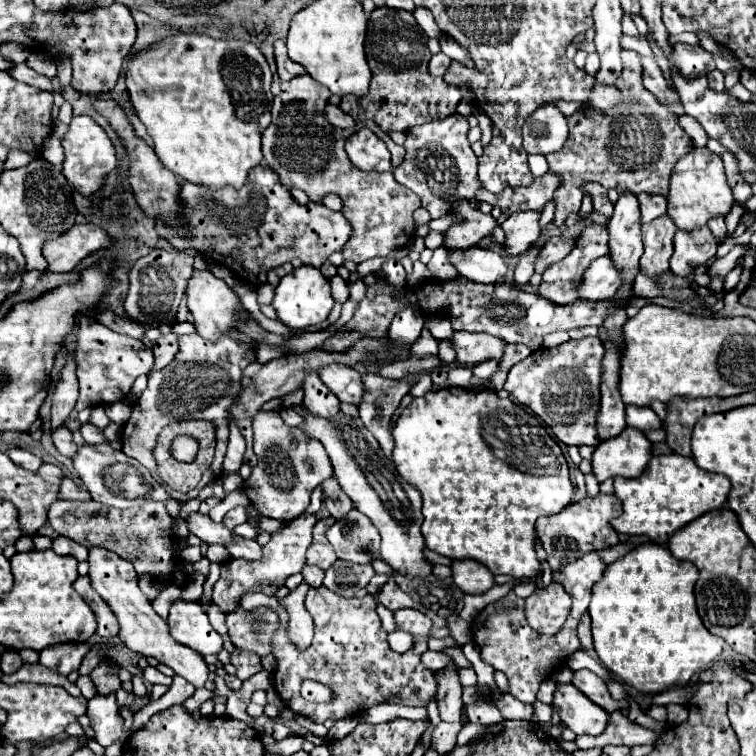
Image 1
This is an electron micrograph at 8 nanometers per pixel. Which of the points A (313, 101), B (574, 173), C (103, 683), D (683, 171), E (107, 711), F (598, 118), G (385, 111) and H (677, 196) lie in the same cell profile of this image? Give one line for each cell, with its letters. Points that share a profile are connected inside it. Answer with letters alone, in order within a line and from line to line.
A
B F
C
D H
E
G

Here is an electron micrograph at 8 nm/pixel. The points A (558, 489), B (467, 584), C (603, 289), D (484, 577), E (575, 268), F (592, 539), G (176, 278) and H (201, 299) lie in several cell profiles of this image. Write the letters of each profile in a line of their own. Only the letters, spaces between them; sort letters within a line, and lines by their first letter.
A
B D
C
E
F
G
H

